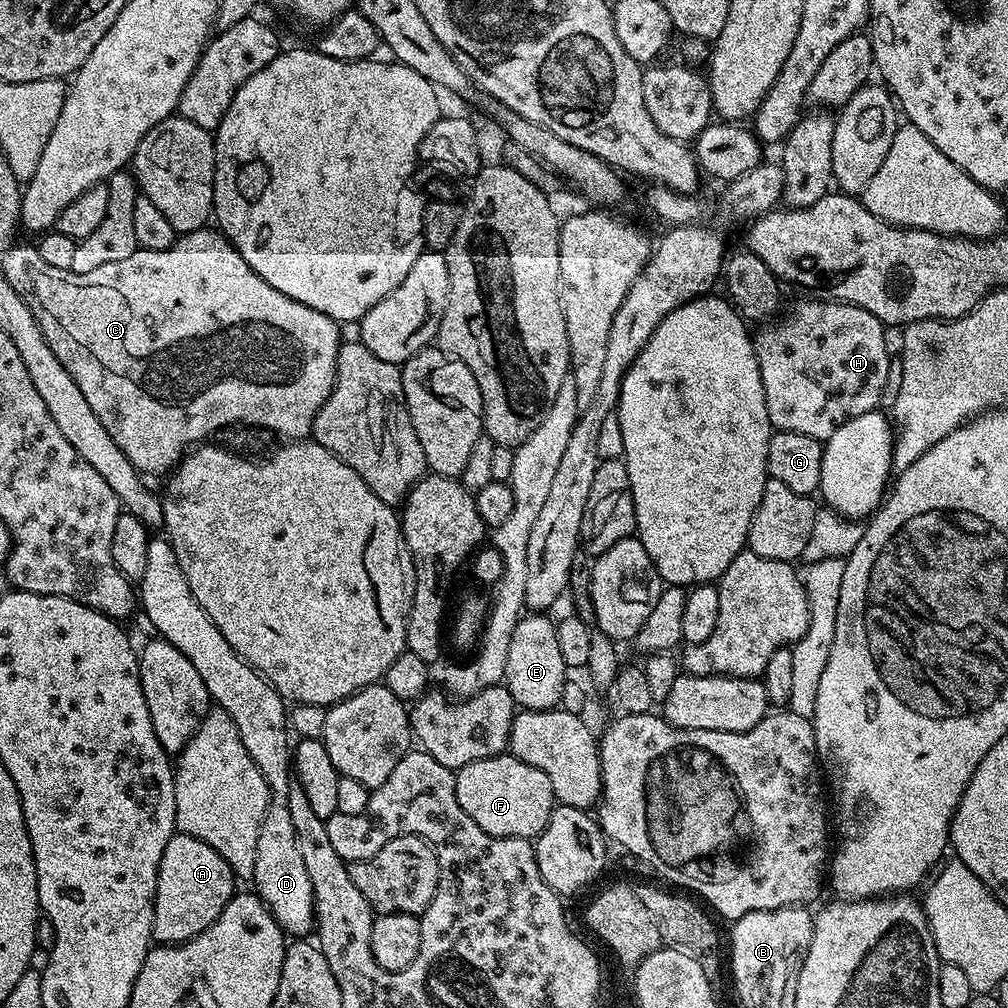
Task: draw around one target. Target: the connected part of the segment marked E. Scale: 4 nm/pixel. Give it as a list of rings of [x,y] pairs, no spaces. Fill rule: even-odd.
[[[525,614],[521,616],[518,626],[514,626],[514,634],[510,638],[510,655],[506,658],[506,674],[503,683],[512,695],[512,701],[524,710],[546,710],[557,707],[560,703],[560,695],[564,689],[566,669],[562,650],[558,650],[558,634],[556,624],[548,621],[544,614]]]

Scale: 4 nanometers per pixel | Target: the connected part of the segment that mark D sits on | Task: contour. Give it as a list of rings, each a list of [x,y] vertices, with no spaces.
[[[159,538],[149,539],[148,542],[148,561],[146,562],[146,574],[142,574],[142,578],[138,581],[138,600],[144,604],[144,616],[152,623],[152,628],[159,639],[170,642],[170,646],[174,646],[174,650],[182,650],[182,654],[186,654],[186,658],[190,658],[190,666],[194,666],[194,670],[198,670],[199,676],[202,678],[202,683],[206,685],[211,703],[219,706],[226,714],[230,714],[230,718],[234,722],[234,726],[238,726],[238,738],[242,738],[242,746],[246,746],[246,754],[250,754],[250,758],[254,758],[254,766],[258,766],[258,770],[262,770],[262,778],[266,778],[266,786],[268,787],[268,805],[266,806],[266,814],[262,818],[262,826],[258,830],[258,855],[254,857],[254,874],[252,875],[251,883],[256,884],[254,887],[255,895],[260,897],[260,900],[270,910],[270,914],[278,922],[278,926],[289,937],[304,938],[313,931],[316,922],[316,911],[314,910],[314,898],[312,897],[312,887],[310,886],[310,874],[306,871],[306,862],[302,859],[302,853],[298,850],[298,837],[294,835],[294,825],[290,819],[290,806],[286,802],[286,798],[290,798],[290,786],[294,783],[294,773],[292,770],[292,750],[293,745],[288,744],[288,736],[290,737],[290,712],[286,707],[286,701],[283,696],[276,693],[276,689],[264,679],[260,673],[255,672],[241,656],[236,654],[236,651],[230,646],[230,642],[226,642],[226,638],[222,638],[222,630],[218,630],[218,626],[214,626],[214,622],[210,622],[210,618],[206,614],[206,610],[202,610],[202,606],[198,606],[198,602],[194,598],[194,594],[190,594],[190,582],[186,582],[186,574],[182,574],[182,566],[178,566],[178,558],[174,558],[174,550],[167,539]]]

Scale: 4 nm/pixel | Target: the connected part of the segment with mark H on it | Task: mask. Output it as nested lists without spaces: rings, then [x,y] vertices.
[[[827,298],[808,299],[812,300],[800,300],[793,306],[792,312],[786,313],[787,311],[785,311],[779,318],[765,323],[761,327],[765,328],[760,333],[755,333],[754,343],[758,370],[762,374],[762,386],[766,390],[766,410],[770,414],[773,429],[778,432],[806,434],[810,438],[823,442],[830,438],[830,434],[834,434],[834,430],[838,430],[838,426],[850,422],[850,418],[858,418],[858,414],[866,414],[877,407],[879,395],[882,394],[882,388],[886,385],[887,371],[890,370],[894,360],[893,357],[888,357],[888,336],[884,333],[887,332],[886,326],[878,318],[874,318],[874,314],[870,314],[870,310],[862,310],[853,304],[839,304],[836,300]]]

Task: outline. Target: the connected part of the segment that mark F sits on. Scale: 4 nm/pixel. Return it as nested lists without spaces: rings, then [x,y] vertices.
[[[505,754],[475,760],[456,772],[458,806],[486,830],[491,836],[513,836],[523,840],[535,838],[543,832],[557,803],[550,778],[534,766],[522,762],[516,756]]]

